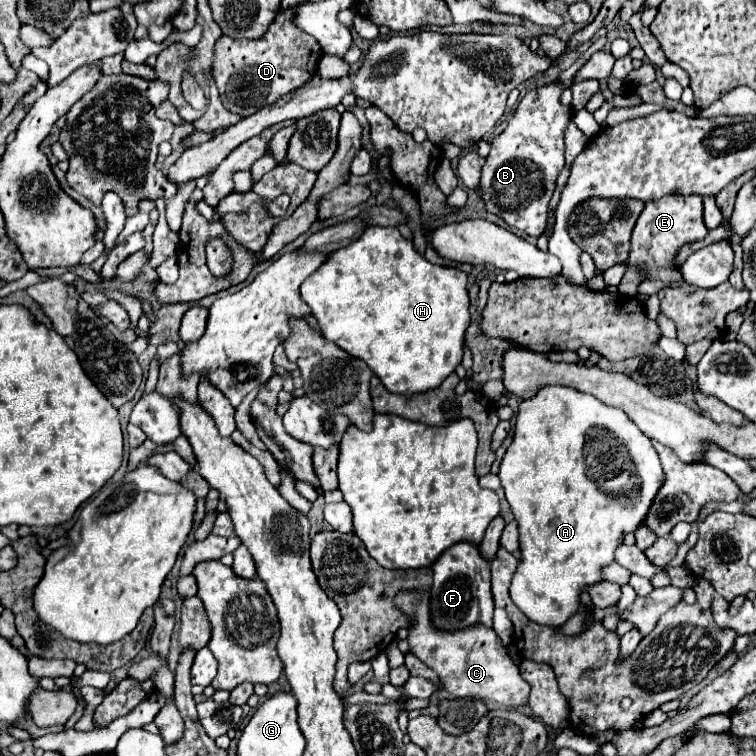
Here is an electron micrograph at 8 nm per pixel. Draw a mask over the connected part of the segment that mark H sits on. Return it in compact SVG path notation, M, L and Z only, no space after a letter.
M366 226L348 248L332 252L300 290L324 338L364 360L390 392L412 396L436 388L462 360L464 332L470 324L466 272L428 262L396 226Z

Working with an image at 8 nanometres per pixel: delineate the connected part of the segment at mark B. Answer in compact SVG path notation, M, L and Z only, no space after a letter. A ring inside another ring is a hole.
M554 80L526 92L506 130L492 140L492 150L482 168L480 184L484 188L482 200L486 210L500 216L512 228L536 238L546 228L548 202L556 190L556 178L564 168L564 130L572 120L572 108L560 102L564 88L560 80Z

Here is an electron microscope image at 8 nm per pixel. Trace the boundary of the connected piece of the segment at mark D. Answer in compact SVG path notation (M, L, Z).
M296 6L280 10L268 32L256 40L234 40L222 36L214 46L212 74L220 90L222 104L240 116L256 114L260 108L276 102L278 98L304 86L314 74L322 48L316 38L306 34L294 24Z

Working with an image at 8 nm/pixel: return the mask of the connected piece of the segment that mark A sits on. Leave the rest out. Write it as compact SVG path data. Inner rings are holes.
M542 386L532 398L520 402L512 444L506 450L498 472L520 530L522 562L510 586L514 604L536 624L562 626L568 616L578 610L580 590L602 580L600 568L614 560L616 544L644 520L644 512L648 512L648 504L652 504L652 496L656 496L656 488L660 488L664 480L662 474L650 438L618 408L606 406L594 396L564 386ZM584 472L636 472L640 484L636 486L636 492L612 496Z

